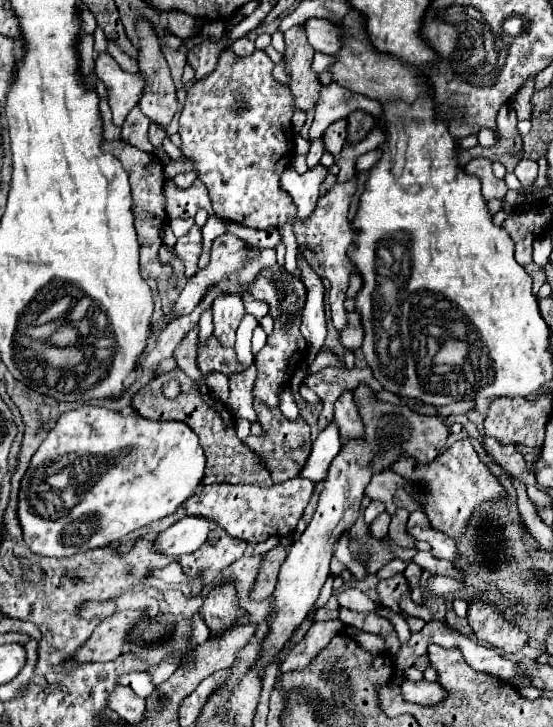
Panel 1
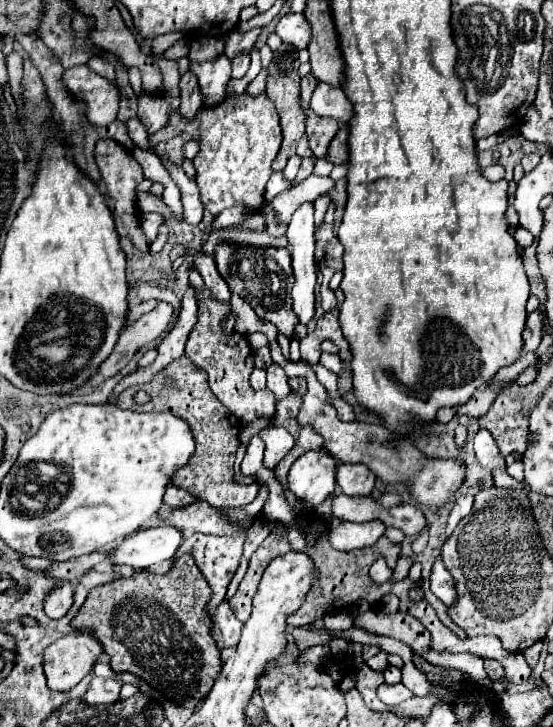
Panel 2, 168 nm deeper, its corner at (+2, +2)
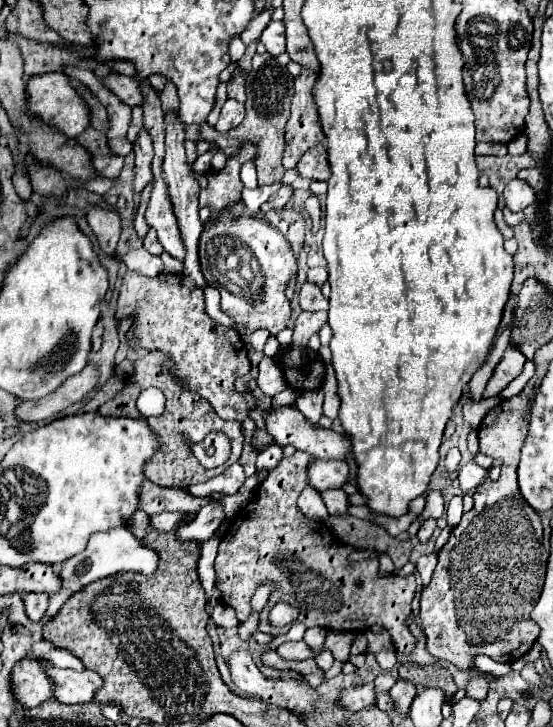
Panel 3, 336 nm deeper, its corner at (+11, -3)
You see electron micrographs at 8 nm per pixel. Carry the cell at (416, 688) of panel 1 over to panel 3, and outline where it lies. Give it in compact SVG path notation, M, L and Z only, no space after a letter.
M364 684L360 688L348 688L344 690L340 704L350 708L350 710L362 710L368 706L376 706L376 692L374 684Z

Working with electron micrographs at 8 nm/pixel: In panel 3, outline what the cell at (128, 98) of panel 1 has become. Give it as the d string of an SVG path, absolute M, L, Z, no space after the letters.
M50 72L42 76L34 76L28 80L28 110L30 114L42 116L42 120L50 126L60 128L66 136L80 136L90 126L90 108L84 98L72 88L68 76L64 72Z

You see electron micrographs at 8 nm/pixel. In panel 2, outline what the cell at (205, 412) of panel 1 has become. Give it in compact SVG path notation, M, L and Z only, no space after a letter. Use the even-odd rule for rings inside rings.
M181 355L179 359L171 361L163 371L159 371L151 383L147 385L135 385L125 389L117 405L121 409L133 409L133 411L169 411L175 417L181 417L187 421L197 451L189 459L189 465L183 465L183 469L177 469L173 473L171 483L201 497L213 507L241 507L251 503L257 497L257 485L237 485L233 481L233 461L240 445L238 419L221 405L221 401L213 395L207 383L207 373L201 371L201 367L193 365L193 361L187 355ZM165 379L173 379L171 387L165 387ZM137 391L145 391L151 395L151 401L145 405L135 405L133 395Z

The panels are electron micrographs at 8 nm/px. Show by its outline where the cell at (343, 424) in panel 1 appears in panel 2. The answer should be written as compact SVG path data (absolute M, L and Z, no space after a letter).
M231 293L231 311L235 315L235 331L237 333L243 333L243 335L249 335L249 333L255 333L255 331L261 331L269 337L271 341L271 355L273 355L273 361L277 365L281 365L289 378L292 377L305 377L307 382L307 393L303 397L303 403L299 407L299 413L297 413L297 421L299 425L311 425L313 429L317 429L317 433L323 437L323 447L327 449L327 453L341 461L341 463L363 463L367 465L379 479L383 479L385 483L389 485L395 485L395 483L409 483L409 489L413 493L413 497L427 505L429 509L437 511L439 507L443 507L447 503L447 497L451 493L455 493L465 477L463 477L463 463L459 461L443 461L443 459L427 459L413 443L409 443L407 439L399 441L393 445L393 441L389 443L389 435L391 431L385 429L383 425L365 425L365 423L343 423L337 419L337 413L335 413L335 407L331 407L327 403L327 390L317 380L312 366L309 362L300 360L296 362L295 369L299 372L292 372L292 362L287 361L277 345L277 327L271 325L271 323L265 323L265 321L259 321L255 317L255 311L237 295L237 293Z

